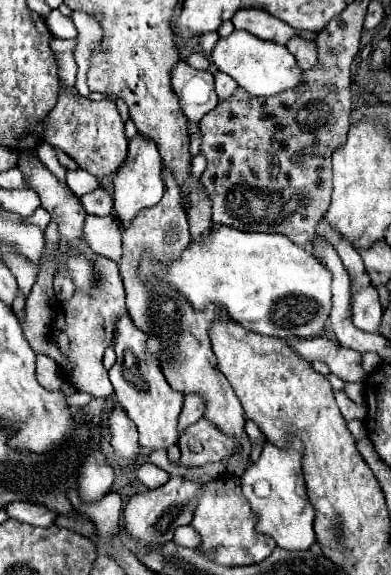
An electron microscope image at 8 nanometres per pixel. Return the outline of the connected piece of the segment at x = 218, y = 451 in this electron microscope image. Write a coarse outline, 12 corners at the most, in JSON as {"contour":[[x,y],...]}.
{"contour":[[200,419],[180,437],[182,465],[228,459],[236,441]]}

